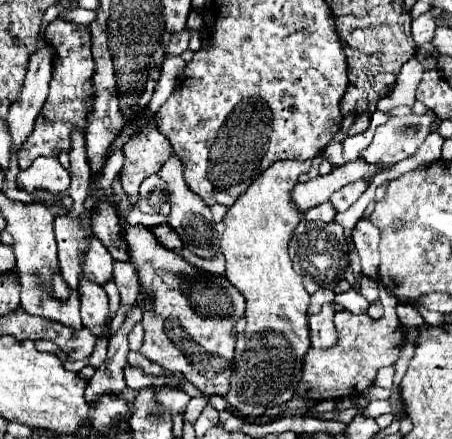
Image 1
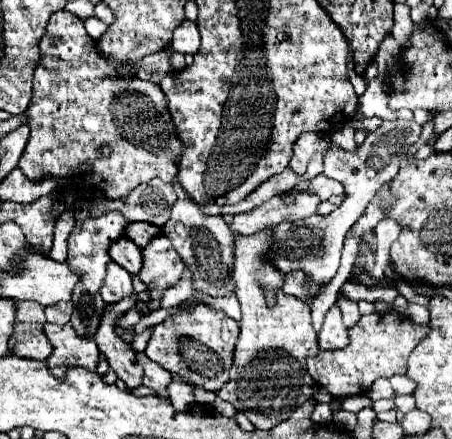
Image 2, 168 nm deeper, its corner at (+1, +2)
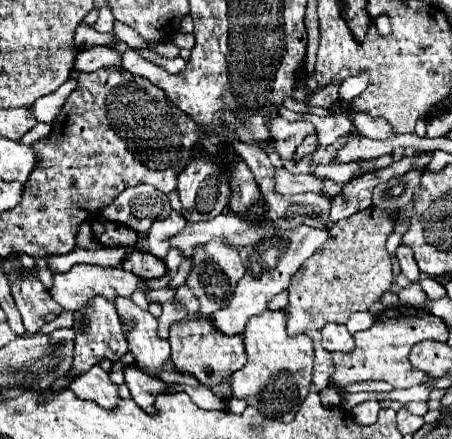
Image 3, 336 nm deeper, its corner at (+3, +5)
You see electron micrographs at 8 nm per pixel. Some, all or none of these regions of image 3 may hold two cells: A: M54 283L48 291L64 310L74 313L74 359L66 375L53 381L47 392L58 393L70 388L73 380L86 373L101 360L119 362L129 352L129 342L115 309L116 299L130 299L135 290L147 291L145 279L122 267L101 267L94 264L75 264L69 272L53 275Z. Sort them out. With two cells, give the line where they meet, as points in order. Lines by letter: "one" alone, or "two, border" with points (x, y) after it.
A: two, border (113, 303), (97, 295), (81, 310), (73, 312)

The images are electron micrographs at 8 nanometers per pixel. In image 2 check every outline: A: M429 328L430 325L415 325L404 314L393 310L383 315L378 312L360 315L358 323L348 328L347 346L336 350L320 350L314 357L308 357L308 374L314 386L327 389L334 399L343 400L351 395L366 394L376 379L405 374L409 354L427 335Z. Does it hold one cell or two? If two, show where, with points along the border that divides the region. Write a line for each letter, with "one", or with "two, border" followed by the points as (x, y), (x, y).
A: one

